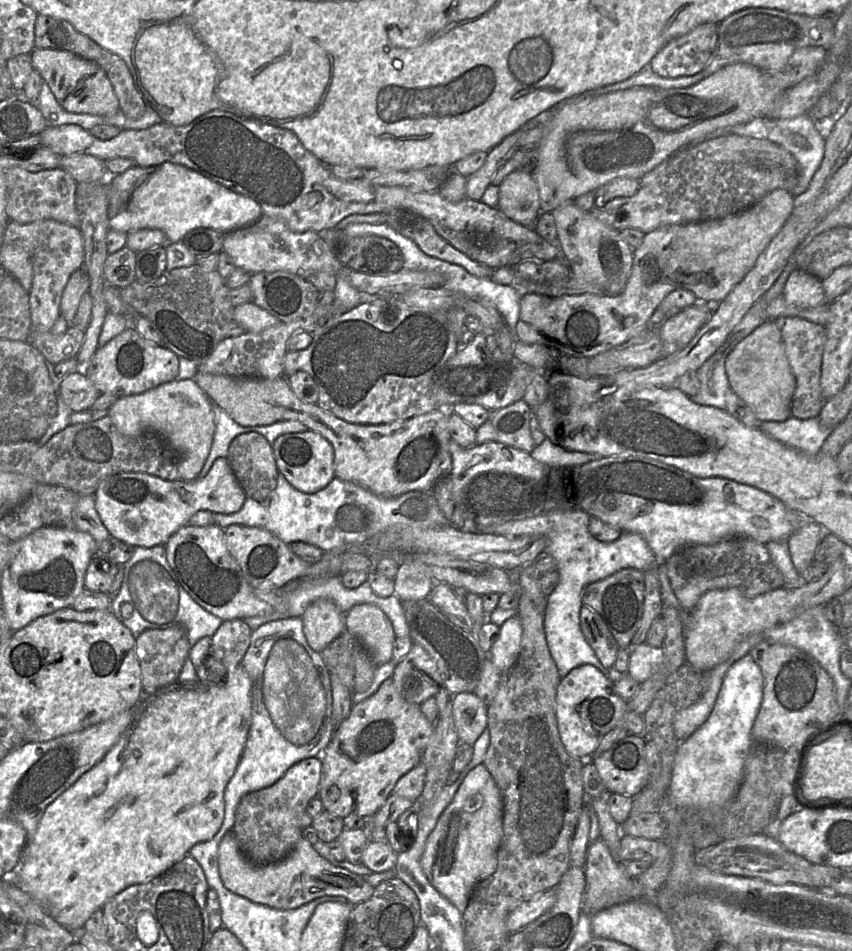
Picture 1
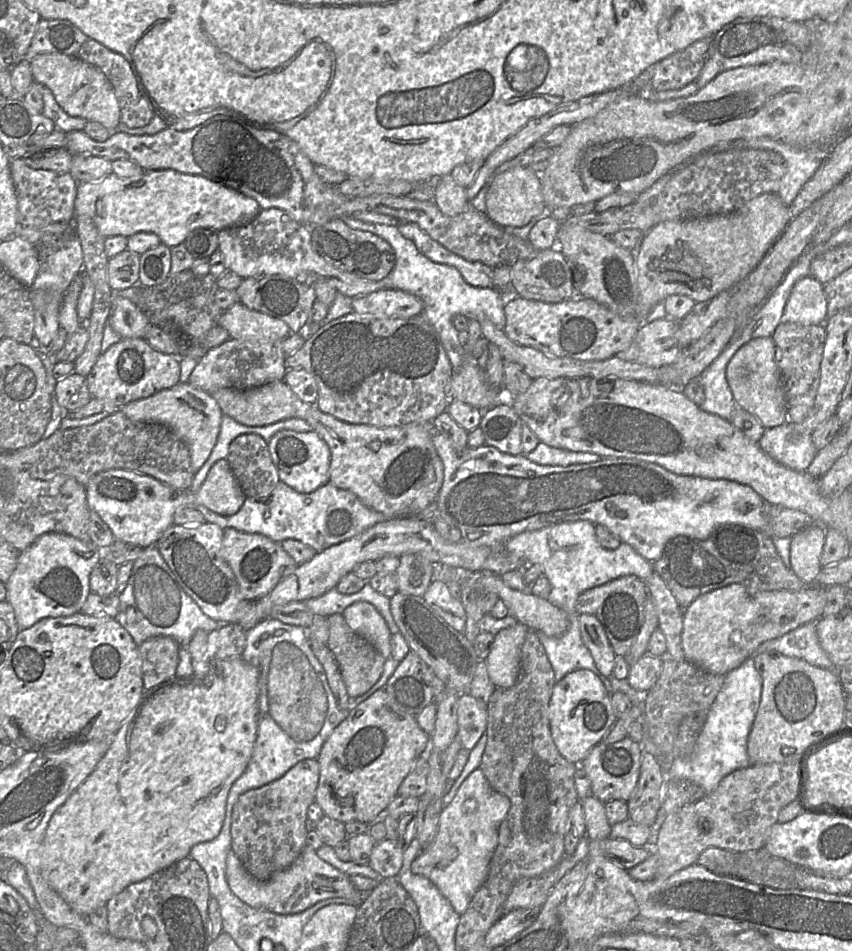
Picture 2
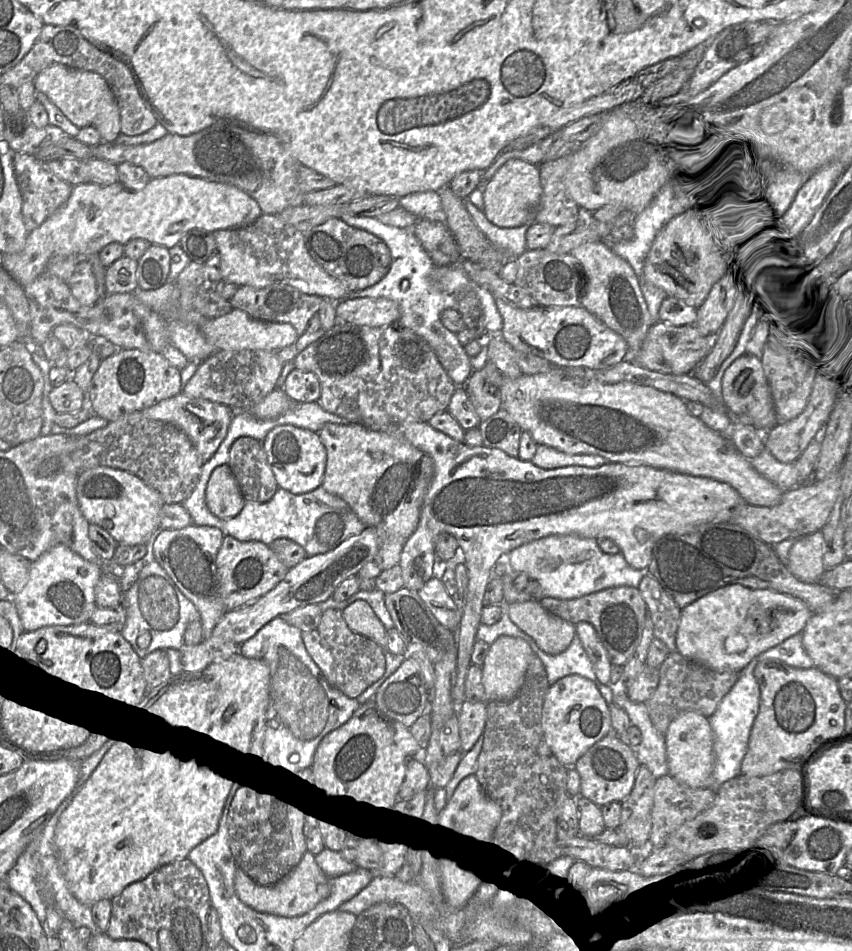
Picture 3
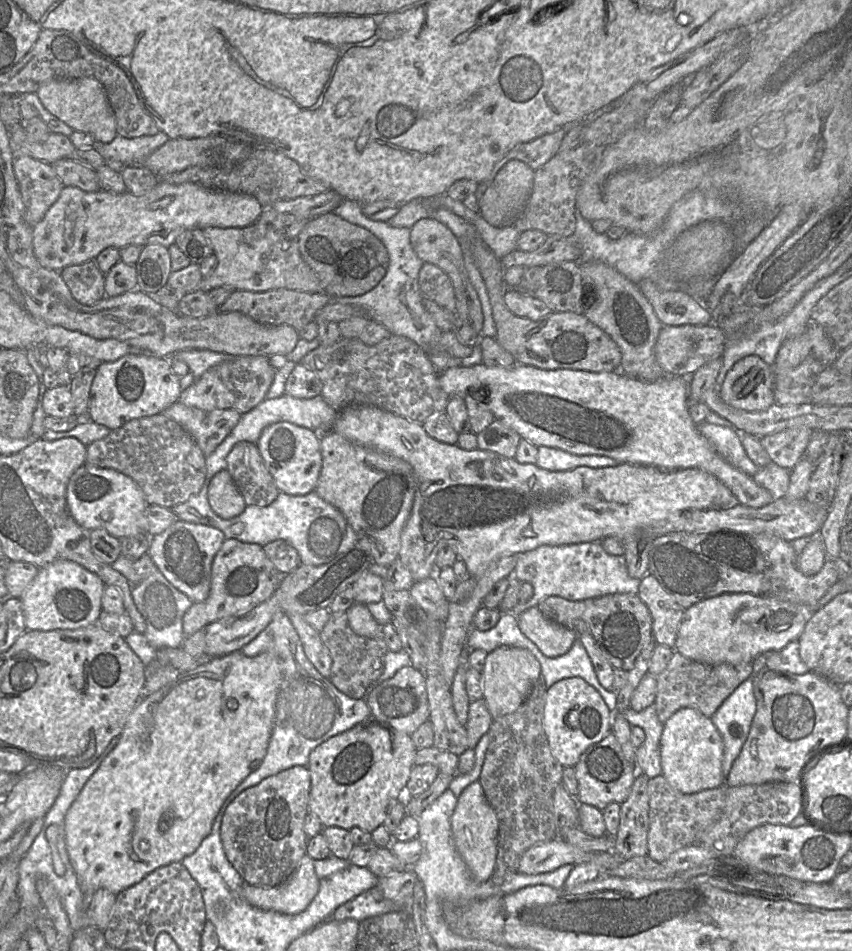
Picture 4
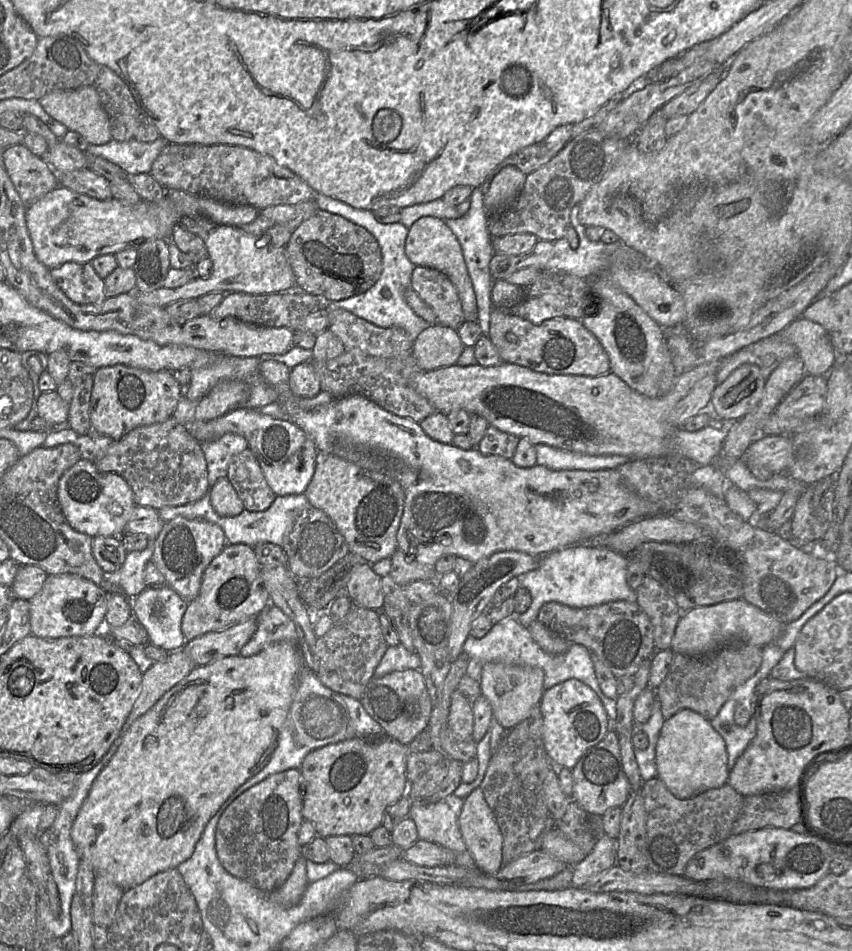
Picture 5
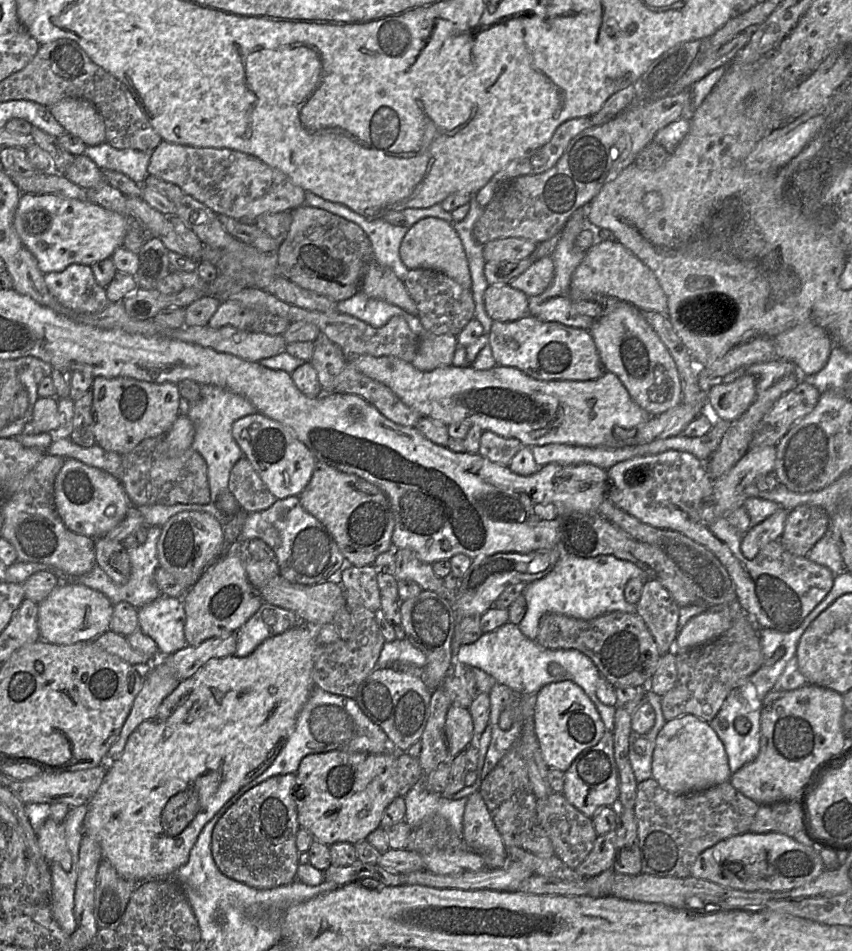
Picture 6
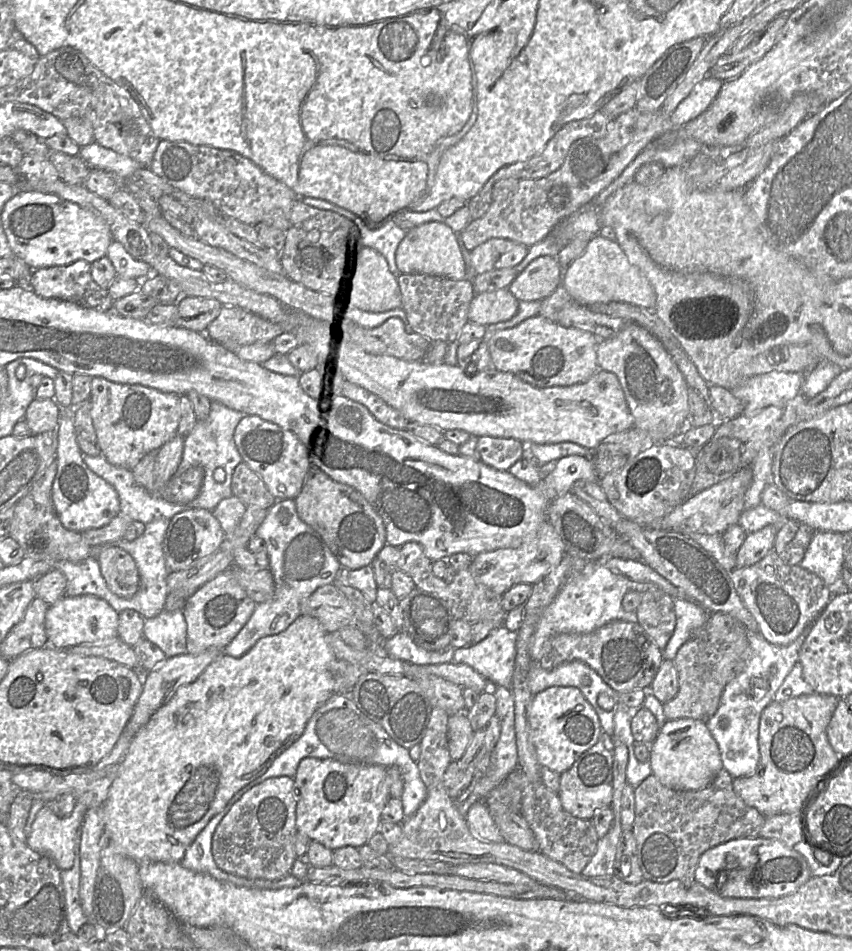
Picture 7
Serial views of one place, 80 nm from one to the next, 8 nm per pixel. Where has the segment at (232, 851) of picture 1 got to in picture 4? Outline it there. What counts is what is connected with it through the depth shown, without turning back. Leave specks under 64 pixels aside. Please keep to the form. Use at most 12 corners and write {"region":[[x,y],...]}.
{"region":[[305,854],[283,883],[244,883],[253,907],[287,915],[303,912],[319,891]]}

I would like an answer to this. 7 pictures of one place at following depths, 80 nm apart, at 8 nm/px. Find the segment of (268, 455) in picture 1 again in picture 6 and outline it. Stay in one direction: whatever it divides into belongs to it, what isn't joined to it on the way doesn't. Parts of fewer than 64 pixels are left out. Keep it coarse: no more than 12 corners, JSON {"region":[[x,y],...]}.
{"region":[[244,456],[228,489],[246,513],[277,500]]}

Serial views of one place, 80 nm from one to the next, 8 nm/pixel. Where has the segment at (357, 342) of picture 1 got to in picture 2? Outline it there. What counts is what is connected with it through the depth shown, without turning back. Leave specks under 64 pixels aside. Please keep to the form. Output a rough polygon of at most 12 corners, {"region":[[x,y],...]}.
{"region":[[350,312],[286,357],[316,406],[431,422],[453,368],[422,314]]}

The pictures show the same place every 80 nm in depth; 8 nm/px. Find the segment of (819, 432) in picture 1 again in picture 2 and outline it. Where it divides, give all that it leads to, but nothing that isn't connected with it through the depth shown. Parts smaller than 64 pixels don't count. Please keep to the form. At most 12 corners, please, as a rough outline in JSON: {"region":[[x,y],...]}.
{"region":[[793,423],[766,428],[760,448],[804,472],[817,453],[812,435],[792,440]]}

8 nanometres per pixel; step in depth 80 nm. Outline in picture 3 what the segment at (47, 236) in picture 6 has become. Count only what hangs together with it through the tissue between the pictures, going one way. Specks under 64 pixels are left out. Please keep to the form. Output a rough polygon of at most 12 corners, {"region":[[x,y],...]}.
{"region":[[175,174],[73,186],[2,266],[23,287],[56,255],[247,226],[255,199]]}

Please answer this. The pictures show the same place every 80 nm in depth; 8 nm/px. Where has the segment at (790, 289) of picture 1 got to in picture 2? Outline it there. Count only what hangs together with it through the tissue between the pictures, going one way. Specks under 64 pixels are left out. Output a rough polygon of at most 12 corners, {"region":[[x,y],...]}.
{"region":[[811,275],[791,290],[781,322],[824,324],[824,285]]}

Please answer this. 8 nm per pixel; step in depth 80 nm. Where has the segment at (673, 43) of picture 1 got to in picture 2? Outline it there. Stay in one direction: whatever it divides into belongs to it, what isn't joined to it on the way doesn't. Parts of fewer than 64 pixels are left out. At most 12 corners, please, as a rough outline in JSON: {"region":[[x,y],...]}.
{"region":[[700,39],[647,68],[651,89],[695,81],[710,39]]}

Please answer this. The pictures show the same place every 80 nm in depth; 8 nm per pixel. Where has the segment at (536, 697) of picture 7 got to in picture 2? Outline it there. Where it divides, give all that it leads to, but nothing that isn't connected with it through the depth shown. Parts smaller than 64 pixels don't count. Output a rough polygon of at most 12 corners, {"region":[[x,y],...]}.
{"region":[[588,669],[555,683],[548,706],[559,753],[579,764],[617,720]]}

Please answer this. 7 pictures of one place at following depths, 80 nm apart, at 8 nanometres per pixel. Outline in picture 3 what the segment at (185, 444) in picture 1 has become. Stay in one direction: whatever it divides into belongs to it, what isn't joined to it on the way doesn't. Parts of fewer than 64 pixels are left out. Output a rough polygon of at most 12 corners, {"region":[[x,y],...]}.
{"region":[[182,392],[141,410],[184,432],[202,463],[226,437],[230,407]]}

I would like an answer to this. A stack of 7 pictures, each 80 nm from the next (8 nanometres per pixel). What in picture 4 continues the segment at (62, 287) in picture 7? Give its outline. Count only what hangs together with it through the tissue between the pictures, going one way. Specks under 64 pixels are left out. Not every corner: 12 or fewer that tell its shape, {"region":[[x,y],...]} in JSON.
{"region":[[94,260],[66,266],[60,276],[72,297],[93,305],[105,297]]}

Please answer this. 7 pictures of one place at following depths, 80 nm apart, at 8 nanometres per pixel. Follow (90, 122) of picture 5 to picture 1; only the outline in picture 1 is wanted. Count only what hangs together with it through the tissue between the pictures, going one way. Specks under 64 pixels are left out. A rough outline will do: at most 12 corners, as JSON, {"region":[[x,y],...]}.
{"region":[[34,48],[40,73],[66,111],[101,116],[120,109],[97,63]]}

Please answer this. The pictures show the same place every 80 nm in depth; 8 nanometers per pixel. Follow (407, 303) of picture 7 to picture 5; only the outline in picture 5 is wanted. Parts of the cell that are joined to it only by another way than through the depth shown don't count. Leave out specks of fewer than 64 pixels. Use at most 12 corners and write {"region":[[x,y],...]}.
{"region":[[416,266],[411,289],[436,324],[465,322],[456,287],[444,273]]}

